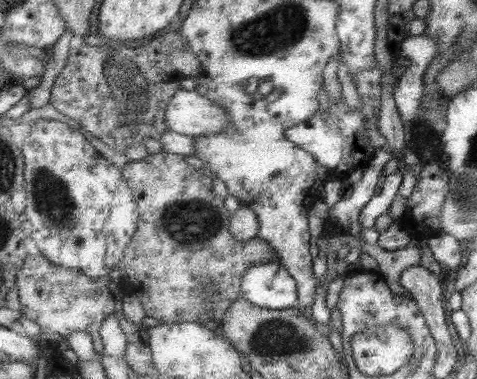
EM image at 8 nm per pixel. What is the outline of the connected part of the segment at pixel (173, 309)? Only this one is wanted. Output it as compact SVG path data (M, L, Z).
M159 152L145 156L142 160L128 161L122 167L122 177L124 178L129 190L132 191L132 196L136 201L136 208L139 211L139 224L136 226L136 232L133 233L129 245L125 248L124 256L121 257L119 272L122 274L122 287L124 293L127 295L133 295L139 299L139 303L143 307L144 312L165 323L182 323L182 322L202 322L202 320L212 320L217 323L227 312L229 305L233 304L233 301L237 300L240 296L240 280L244 276L244 272L249 270L249 267L253 267L255 263L261 261L280 260L279 256L276 256L276 252L269 248L269 245L265 240L261 240L258 236L250 238L248 241L236 240L232 237L231 232L227 232L227 226L229 226L230 214L223 208L223 197L215 196L211 192L211 182L209 178L203 178L203 176L195 176L193 172L199 172L199 169L194 169L183 160L183 156L177 154L170 154L165 152Z

